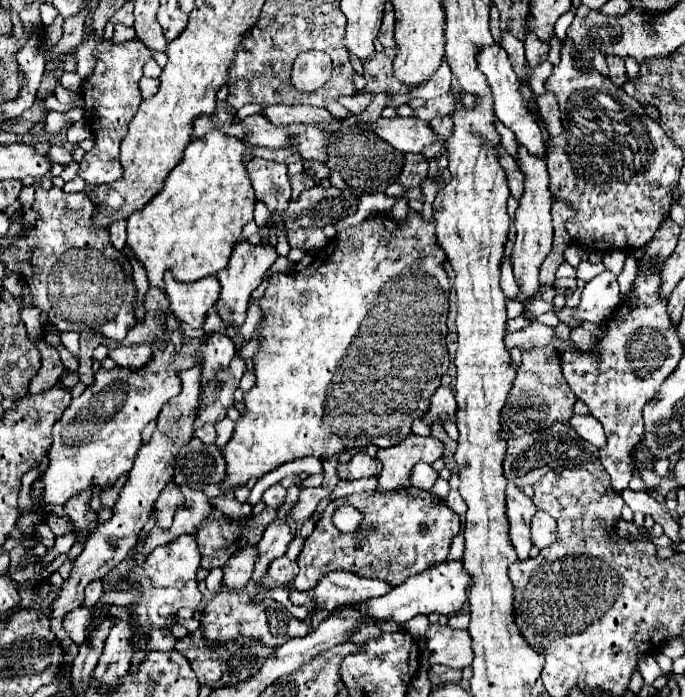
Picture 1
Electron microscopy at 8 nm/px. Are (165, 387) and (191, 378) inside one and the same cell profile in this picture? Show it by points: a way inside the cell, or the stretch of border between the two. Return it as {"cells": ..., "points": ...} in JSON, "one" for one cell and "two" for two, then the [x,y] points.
{"cells":"two","points":[[157,420],[165,403],[168,403],[181,392],[179,371],[188,369],[196,364],[201,364],[203,387]]}

